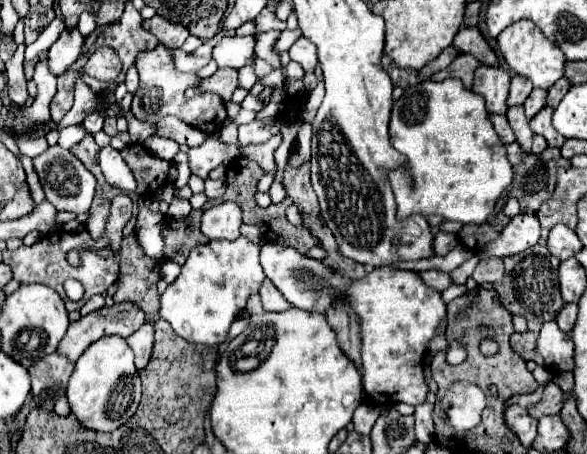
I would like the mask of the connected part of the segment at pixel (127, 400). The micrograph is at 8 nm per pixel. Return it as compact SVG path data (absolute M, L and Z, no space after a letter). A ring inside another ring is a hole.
M117 335L95 341L77 361L67 385L67 401L77 421L93 431L115 431L125 425L141 401L141 381L133 365L133 351Z

